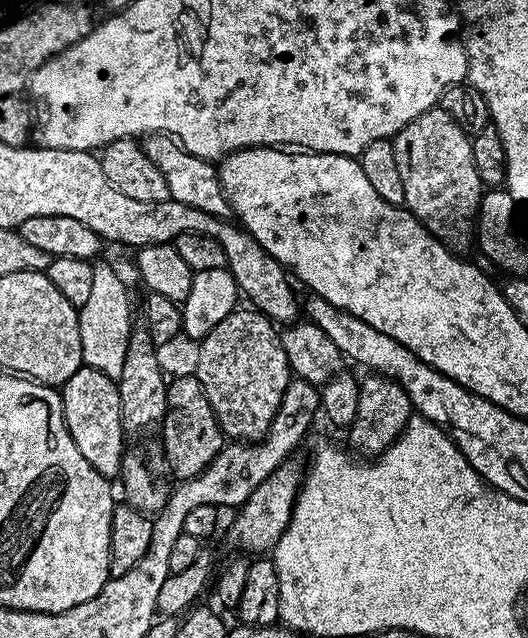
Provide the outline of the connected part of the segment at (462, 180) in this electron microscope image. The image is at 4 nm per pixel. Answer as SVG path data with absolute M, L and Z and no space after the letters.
M438 106L426 114L414 118L392 140L394 158L398 161L398 171L402 174L404 187L403 207L417 216L426 226L431 236L437 236L443 244L453 250L473 247L476 230L476 215L480 213L480 199L484 197L486 185L478 178L474 166L472 136L443 112Z

